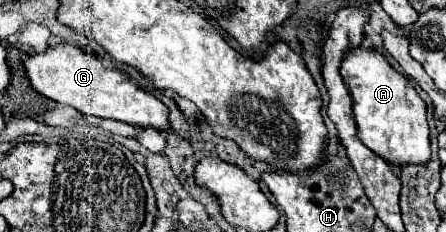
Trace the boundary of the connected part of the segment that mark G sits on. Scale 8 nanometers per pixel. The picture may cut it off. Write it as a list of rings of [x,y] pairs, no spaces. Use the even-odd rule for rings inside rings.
[[[61,43],[49,47],[45,53],[35,53],[25,57],[23,63],[35,91],[53,99],[55,103],[69,105],[85,115],[115,119],[135,127],[153,127],[171,133],[167,121],[169,109],[153,93],[141,89],[139,83],[127,77],[123,71],[115,67],[105,67],[95,55],[85,53],[81,47]]]

